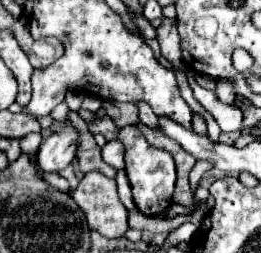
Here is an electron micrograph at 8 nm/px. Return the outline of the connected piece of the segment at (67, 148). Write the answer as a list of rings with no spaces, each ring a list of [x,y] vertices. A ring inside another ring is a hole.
[[[65,124],[59,132],[53,132],[39,146],[39,176],[43,172],[61,172],[77,158],[79,130],[73,124]]]

